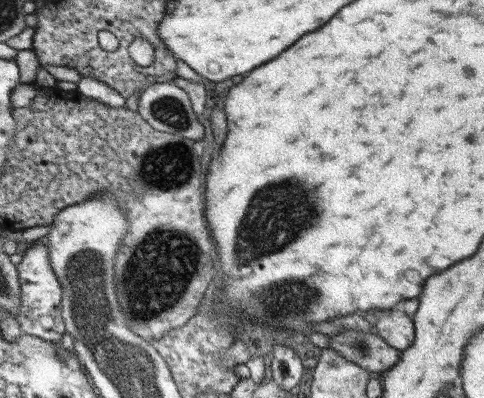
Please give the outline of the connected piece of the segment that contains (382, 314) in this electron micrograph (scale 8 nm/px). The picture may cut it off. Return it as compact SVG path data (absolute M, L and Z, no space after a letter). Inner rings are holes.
M370 308L363 315L377 327L377 334L392 348L403 351L414 342L415 326L413 320L405 312Z

